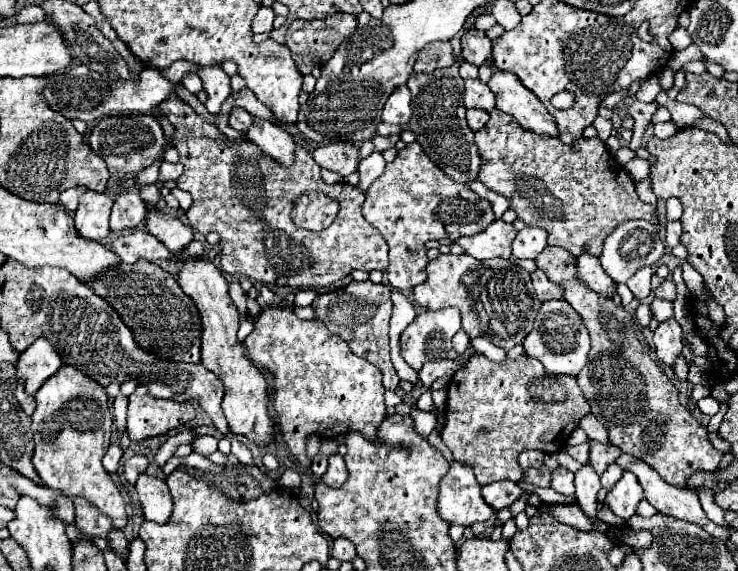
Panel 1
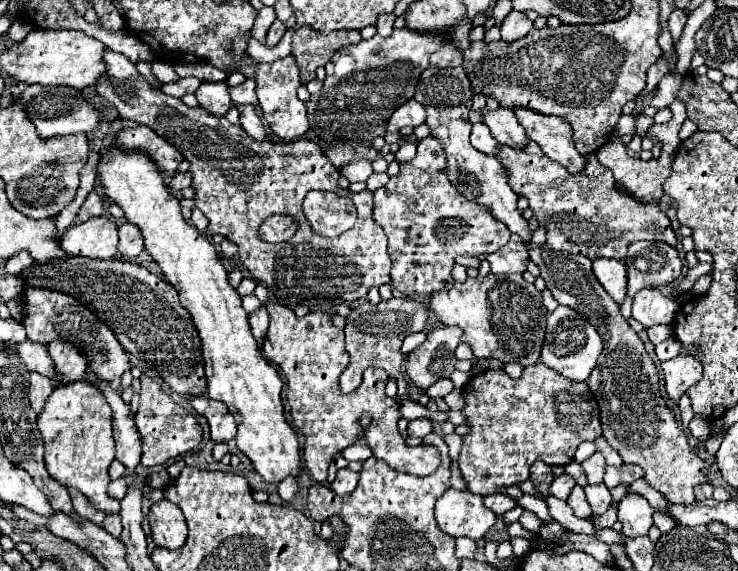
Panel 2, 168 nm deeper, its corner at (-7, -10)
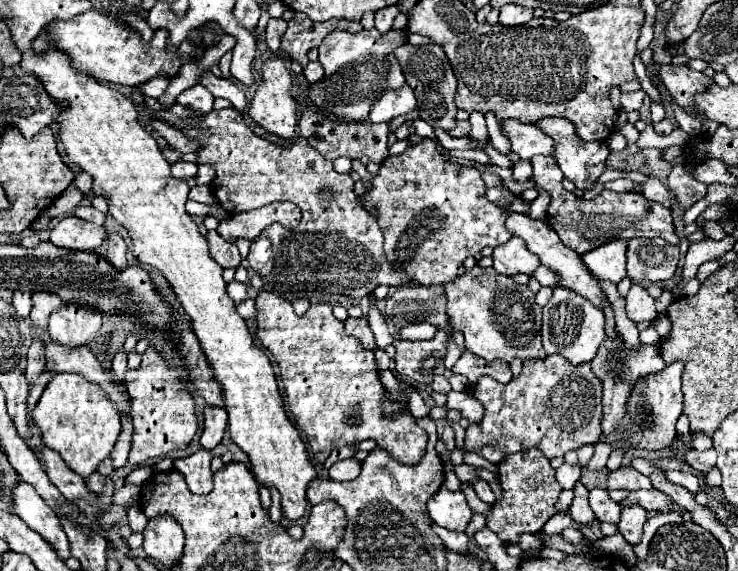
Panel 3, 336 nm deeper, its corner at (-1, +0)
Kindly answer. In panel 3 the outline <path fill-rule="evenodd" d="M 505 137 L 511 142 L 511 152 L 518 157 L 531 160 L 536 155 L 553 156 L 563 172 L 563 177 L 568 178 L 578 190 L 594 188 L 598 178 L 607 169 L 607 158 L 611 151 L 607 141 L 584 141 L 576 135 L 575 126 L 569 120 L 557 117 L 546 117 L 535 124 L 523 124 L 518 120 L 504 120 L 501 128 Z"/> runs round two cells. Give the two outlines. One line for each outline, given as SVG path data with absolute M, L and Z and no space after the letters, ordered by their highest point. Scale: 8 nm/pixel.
M546 117L535 123L540 130L544 131L554 142L554 159L563 172L563 177L568 178L578 190L590 190L594 188L598 178L607 169L607 158L611 151L607 141L584 141L576 135L575 126L569 120L557 117Z
M508 119L504 120L501 130L511 142L511 152L518 154L521 159L531 160L536 155L555 155L552 138L535 124Z

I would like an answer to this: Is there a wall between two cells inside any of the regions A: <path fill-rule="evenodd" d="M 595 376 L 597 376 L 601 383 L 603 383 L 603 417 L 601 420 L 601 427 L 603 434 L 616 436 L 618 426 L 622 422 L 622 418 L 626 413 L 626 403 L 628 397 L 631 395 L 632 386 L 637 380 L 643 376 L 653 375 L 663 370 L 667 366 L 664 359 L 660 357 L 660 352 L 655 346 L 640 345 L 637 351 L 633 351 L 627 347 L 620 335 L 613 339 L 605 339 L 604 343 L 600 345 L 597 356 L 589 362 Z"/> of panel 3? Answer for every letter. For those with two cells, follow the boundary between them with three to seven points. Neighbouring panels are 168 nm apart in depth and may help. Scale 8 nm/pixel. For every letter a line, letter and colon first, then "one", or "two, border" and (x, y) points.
A: one

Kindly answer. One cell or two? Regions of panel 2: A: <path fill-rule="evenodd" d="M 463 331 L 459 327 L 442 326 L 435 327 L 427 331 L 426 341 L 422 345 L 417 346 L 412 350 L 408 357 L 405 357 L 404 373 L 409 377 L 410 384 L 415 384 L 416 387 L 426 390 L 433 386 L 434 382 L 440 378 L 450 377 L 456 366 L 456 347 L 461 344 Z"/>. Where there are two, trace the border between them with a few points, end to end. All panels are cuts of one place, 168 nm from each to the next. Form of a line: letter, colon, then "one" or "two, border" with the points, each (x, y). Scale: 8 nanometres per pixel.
A: one

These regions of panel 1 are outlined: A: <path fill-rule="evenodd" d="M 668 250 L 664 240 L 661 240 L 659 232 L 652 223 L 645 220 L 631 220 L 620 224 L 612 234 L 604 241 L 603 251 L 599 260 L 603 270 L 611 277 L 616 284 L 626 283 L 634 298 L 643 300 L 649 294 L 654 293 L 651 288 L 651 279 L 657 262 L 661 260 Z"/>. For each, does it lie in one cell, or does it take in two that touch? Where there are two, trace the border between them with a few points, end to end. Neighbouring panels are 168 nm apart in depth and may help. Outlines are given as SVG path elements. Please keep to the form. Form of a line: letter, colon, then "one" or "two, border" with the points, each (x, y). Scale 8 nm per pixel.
A: two, border (651, 267), (641, 267), (625, 282)

